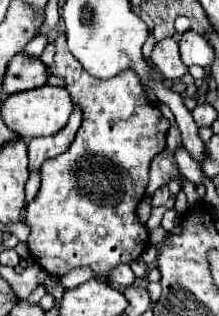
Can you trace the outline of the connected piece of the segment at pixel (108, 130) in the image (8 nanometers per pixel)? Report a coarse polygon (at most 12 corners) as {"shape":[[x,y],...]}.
{"shape":[[54,44],[84,120],[24,220],[50,276],[108,282],[170,122],[136,72],[96,80]]}

